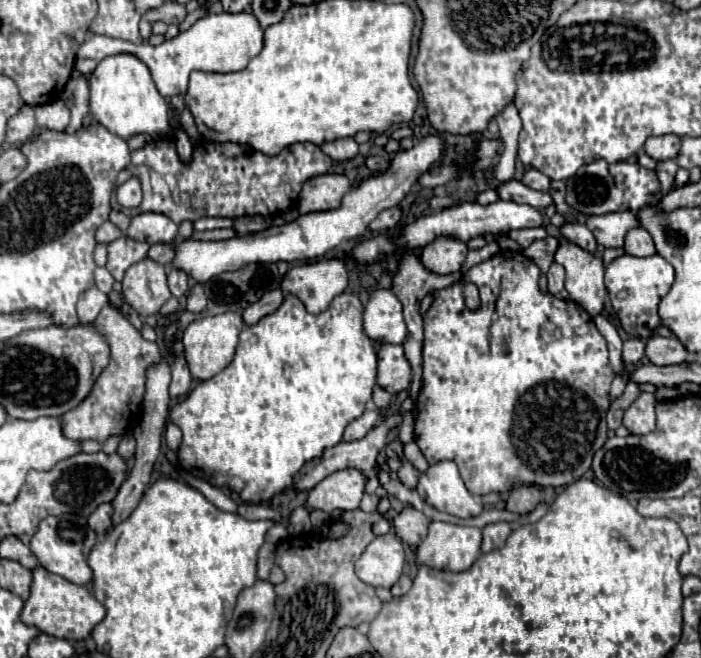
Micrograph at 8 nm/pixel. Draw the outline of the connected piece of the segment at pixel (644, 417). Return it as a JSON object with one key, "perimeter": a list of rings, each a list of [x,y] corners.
{"perimeter":[[[642,393],[624,413],[624,427],[634,435],[650,433],[656,427],[656,395]]]}

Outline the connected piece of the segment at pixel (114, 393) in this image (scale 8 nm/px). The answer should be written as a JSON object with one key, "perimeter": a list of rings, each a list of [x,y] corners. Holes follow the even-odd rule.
{"perimeter":[[[106,305],[100,311],[100,317],[92,323],[100,333],[106,335],[108,345],[110,345],[110,363],[104,369],[104,373],[98,377],[92,393],[72,411],[62,415],[64,421],[64,433],[66,437],[76,437],[76,439],[96,439],[104,443],[112,433],[122,433],[130,429],[136,423],[140,403],[144,397],[144,373],[152,361],[160,359],[160,349],[152,341],[144,341],[142,335],[124,319],[124,315],[114,309],[112,305]],[[112,417],[114,417],[114,429],[112,429]]]}

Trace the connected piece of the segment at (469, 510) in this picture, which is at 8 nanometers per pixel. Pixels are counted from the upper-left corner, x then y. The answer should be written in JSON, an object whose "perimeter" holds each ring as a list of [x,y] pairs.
{"perimeter":[[[440,461],[436,465],[430,465],[428,471],[420,475],[418,493],[428,505],[436,507],[438,511],[446,511],[462,519],[480,515],[482,511],[482,505],[478,505],[464,487],[454,461]]]}

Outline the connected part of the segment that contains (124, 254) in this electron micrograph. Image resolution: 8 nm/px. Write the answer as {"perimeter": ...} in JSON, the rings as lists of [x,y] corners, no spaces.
{"perimeter":[[[120,237],[108,245],[108,271],[114,275],[116,281],[122,281],[126,269],[148,255],[150,245],[146,241],[134,241],[128,237]]]}

